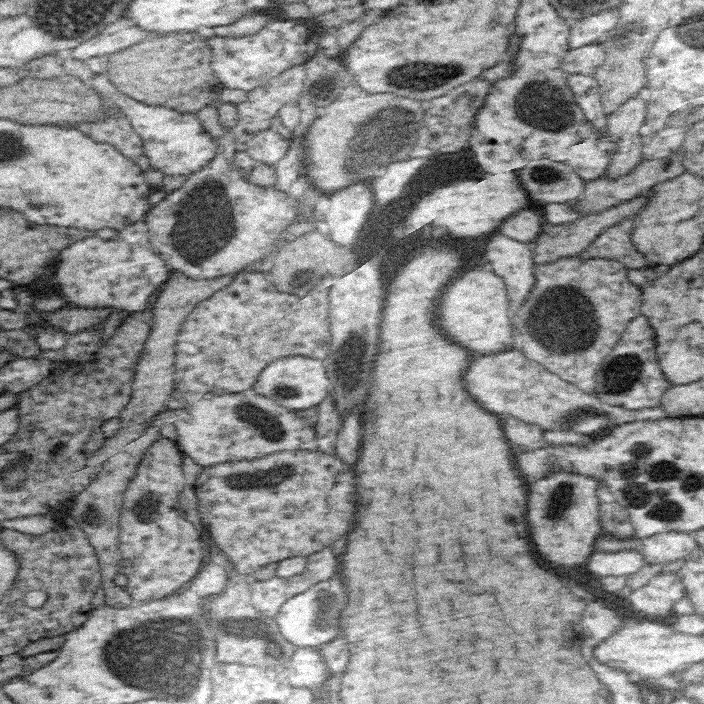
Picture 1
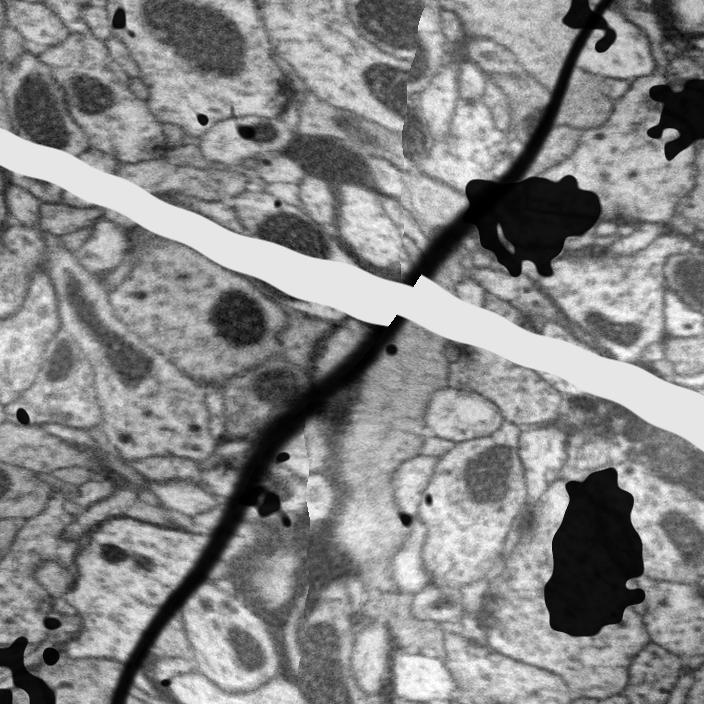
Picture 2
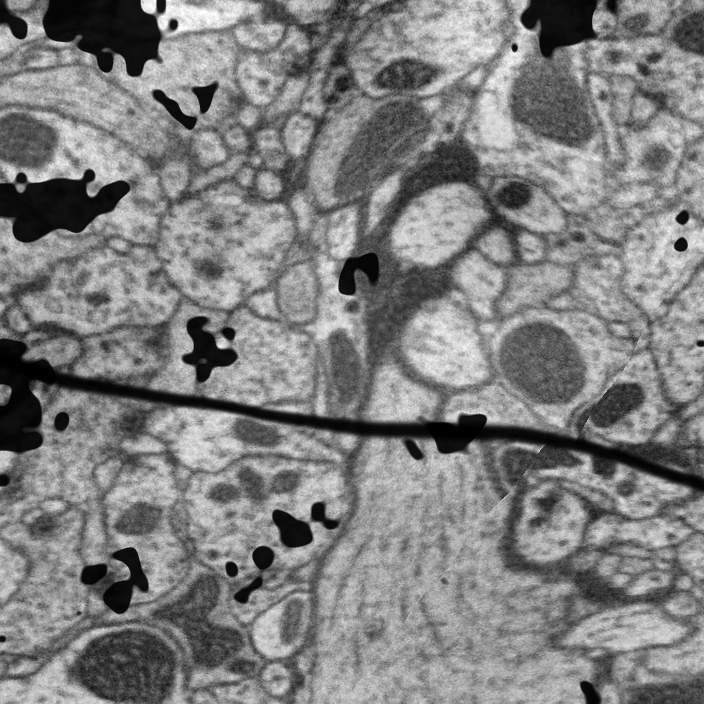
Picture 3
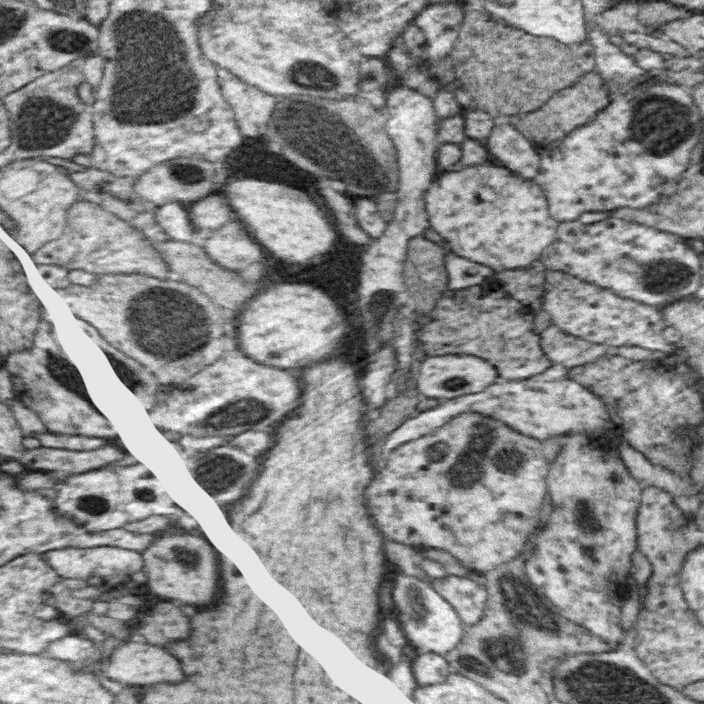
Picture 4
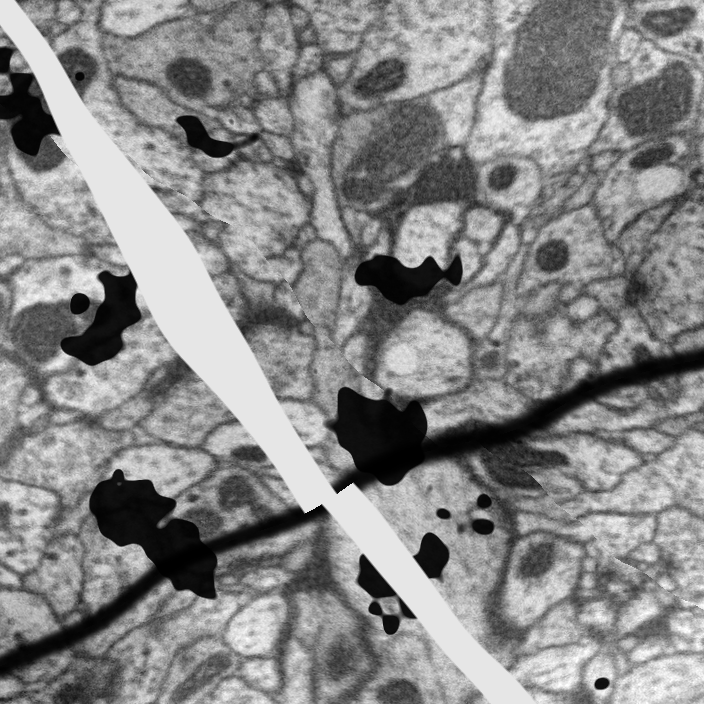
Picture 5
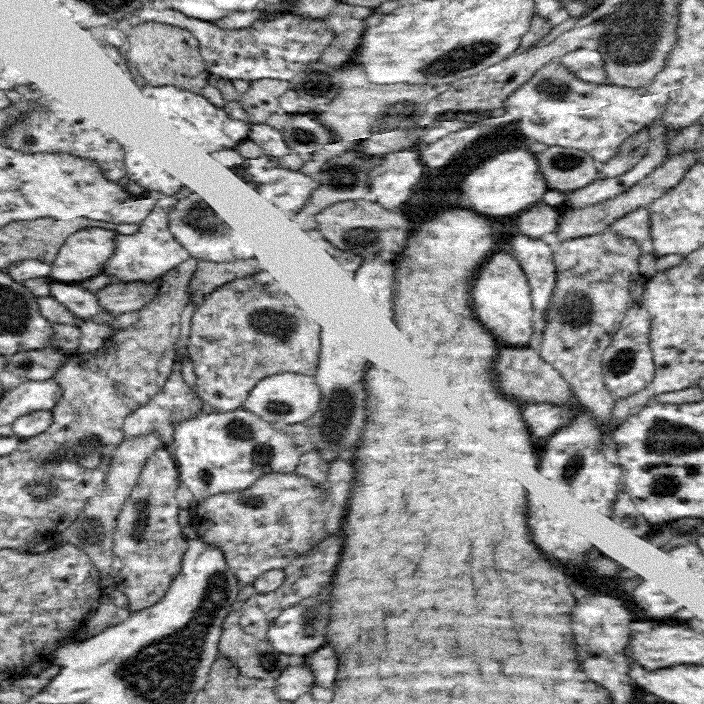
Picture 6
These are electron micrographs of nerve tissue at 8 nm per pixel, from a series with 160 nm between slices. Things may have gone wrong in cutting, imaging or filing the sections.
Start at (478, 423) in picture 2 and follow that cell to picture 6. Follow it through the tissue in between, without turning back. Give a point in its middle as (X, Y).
(284, 400)

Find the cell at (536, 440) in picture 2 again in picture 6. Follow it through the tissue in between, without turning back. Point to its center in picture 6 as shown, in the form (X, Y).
(209, 453)

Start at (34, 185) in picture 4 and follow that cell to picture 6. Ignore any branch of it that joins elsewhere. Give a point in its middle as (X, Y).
(688, 217)

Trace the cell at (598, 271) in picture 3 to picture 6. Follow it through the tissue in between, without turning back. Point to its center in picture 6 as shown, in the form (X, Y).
(636, 226)

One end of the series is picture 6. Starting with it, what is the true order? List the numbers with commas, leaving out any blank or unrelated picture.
6, 1, 3, 4, 5, 2

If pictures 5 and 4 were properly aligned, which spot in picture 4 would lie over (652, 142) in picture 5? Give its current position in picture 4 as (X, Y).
(40, 151)

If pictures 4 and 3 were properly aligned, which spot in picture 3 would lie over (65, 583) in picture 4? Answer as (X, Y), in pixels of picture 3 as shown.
(656, 556)

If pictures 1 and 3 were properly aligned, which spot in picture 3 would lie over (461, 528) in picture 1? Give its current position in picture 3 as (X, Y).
(443, 527)

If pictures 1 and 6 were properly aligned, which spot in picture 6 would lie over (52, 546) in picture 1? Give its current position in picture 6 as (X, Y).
(47, 564)

